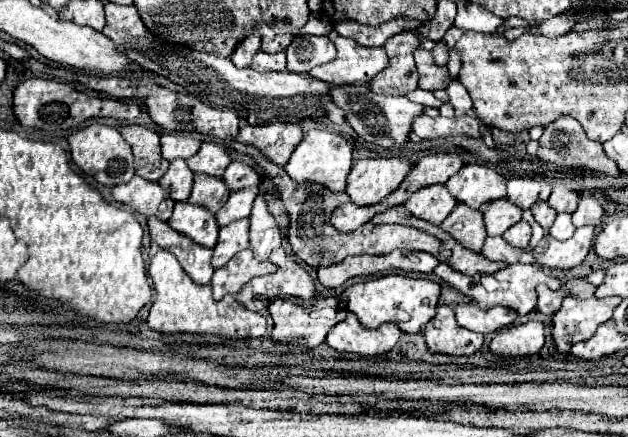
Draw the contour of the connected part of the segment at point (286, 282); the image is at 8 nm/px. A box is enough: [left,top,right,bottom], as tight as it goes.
[249,248,315,298]

